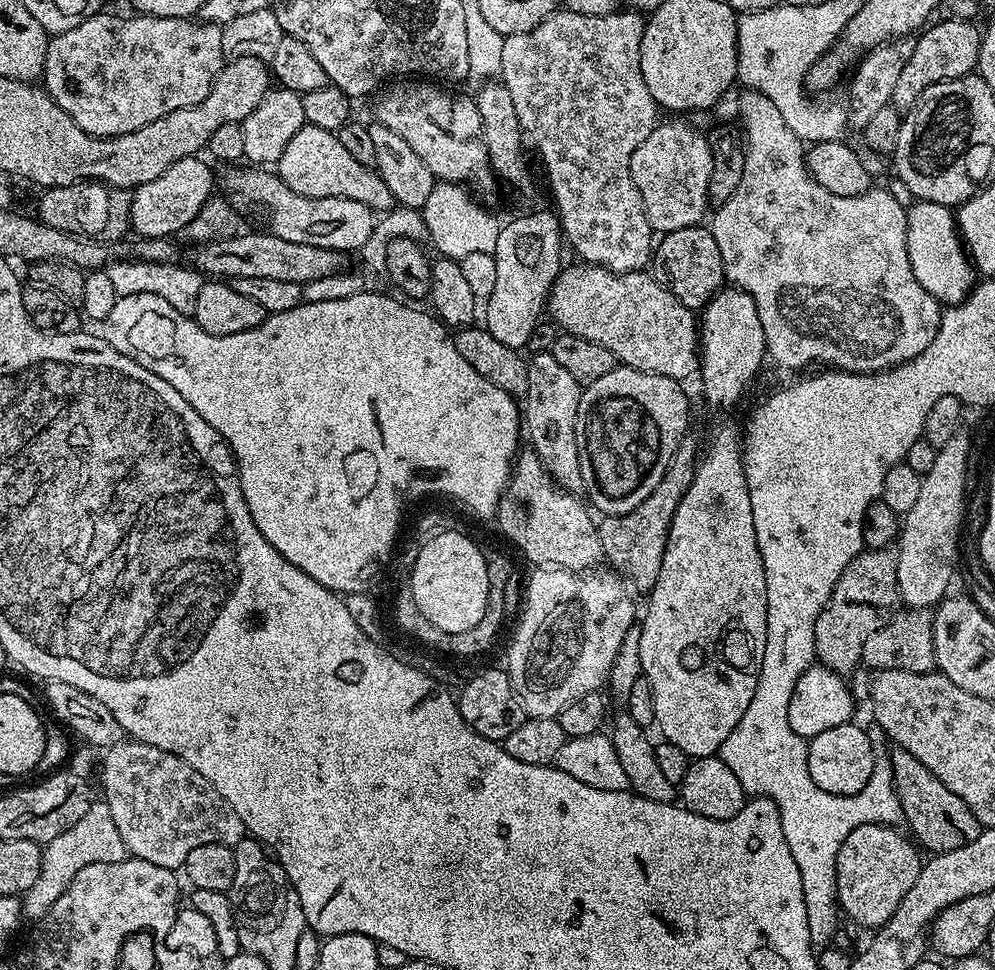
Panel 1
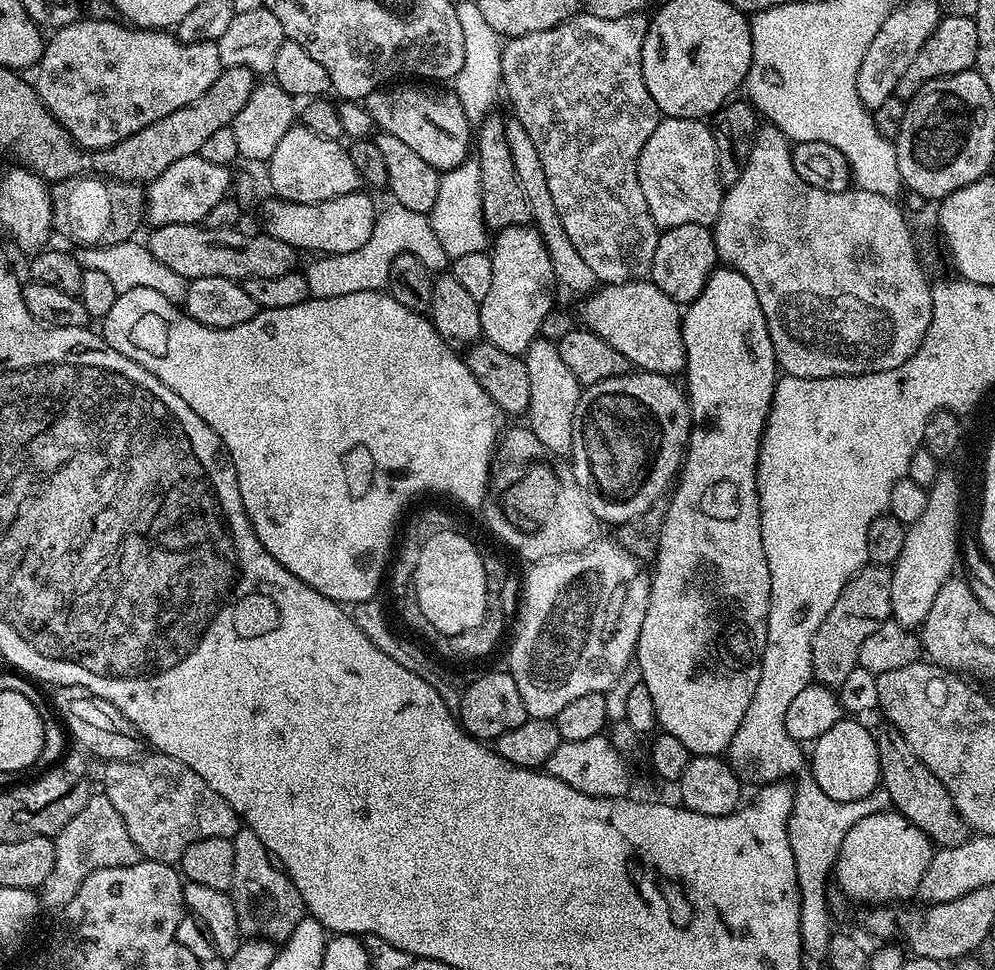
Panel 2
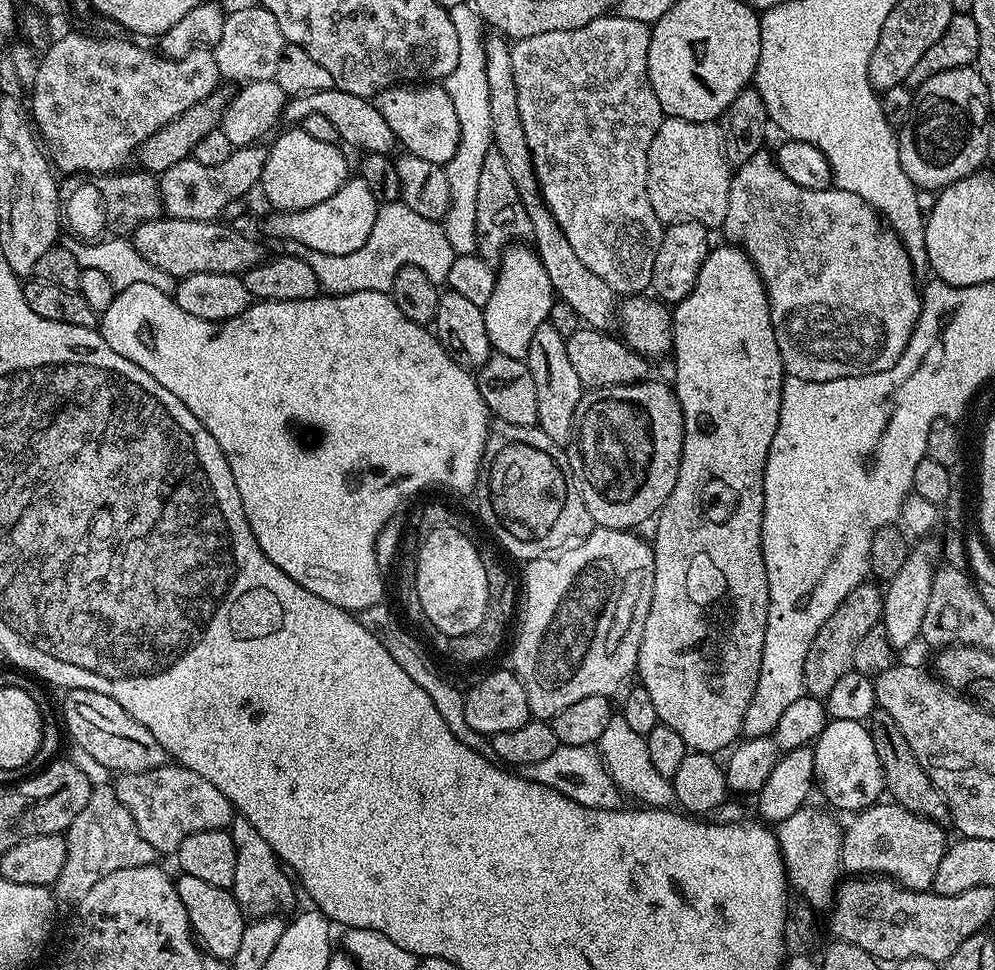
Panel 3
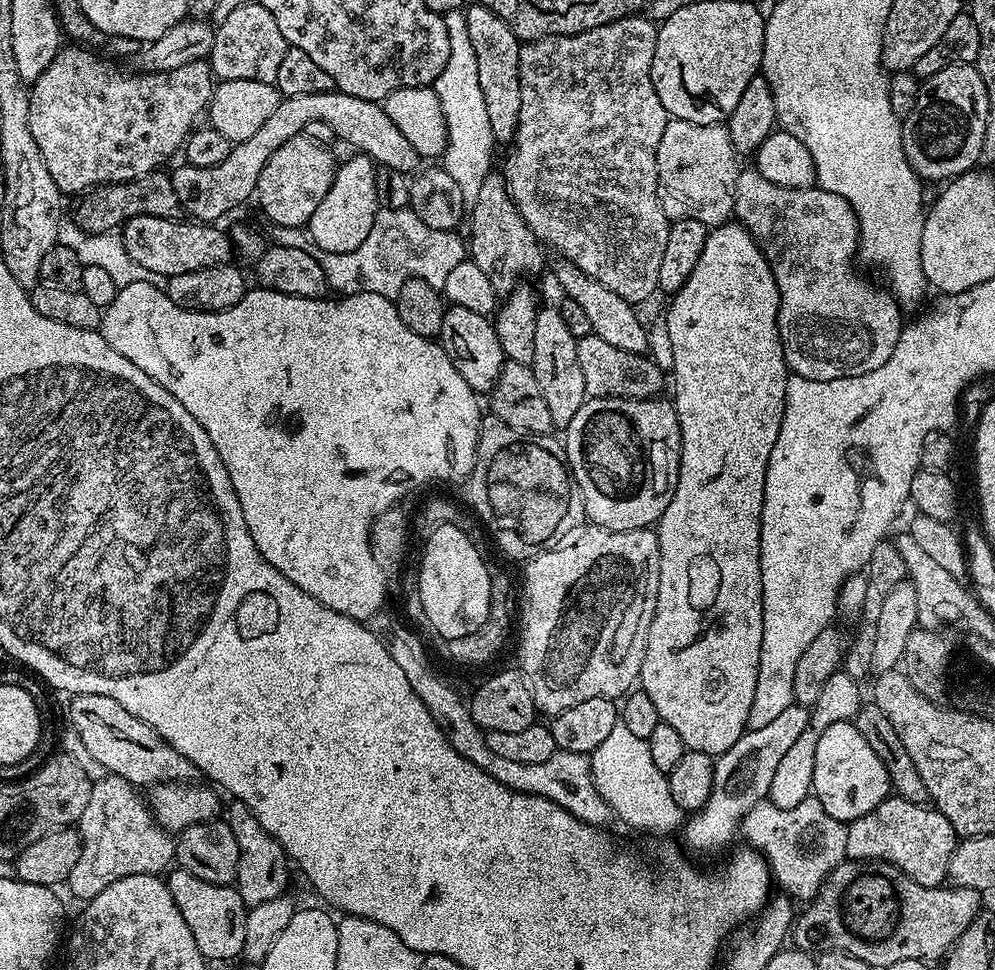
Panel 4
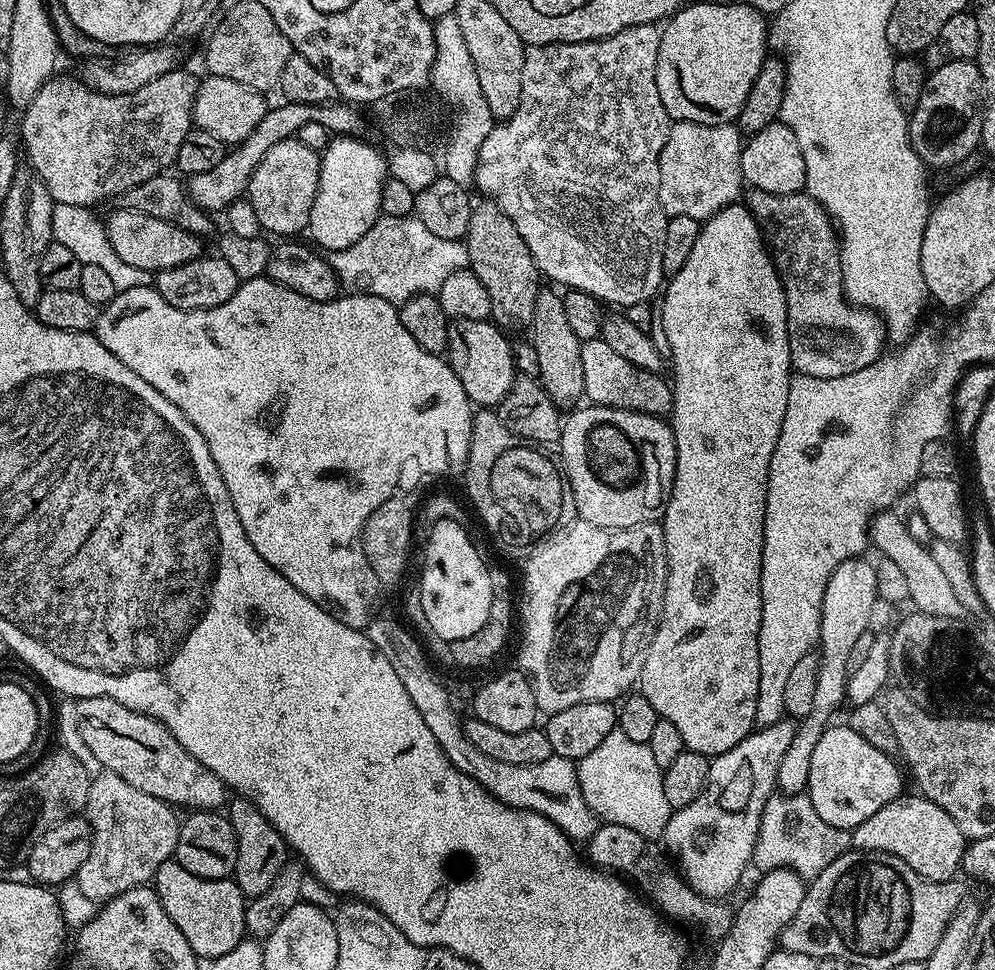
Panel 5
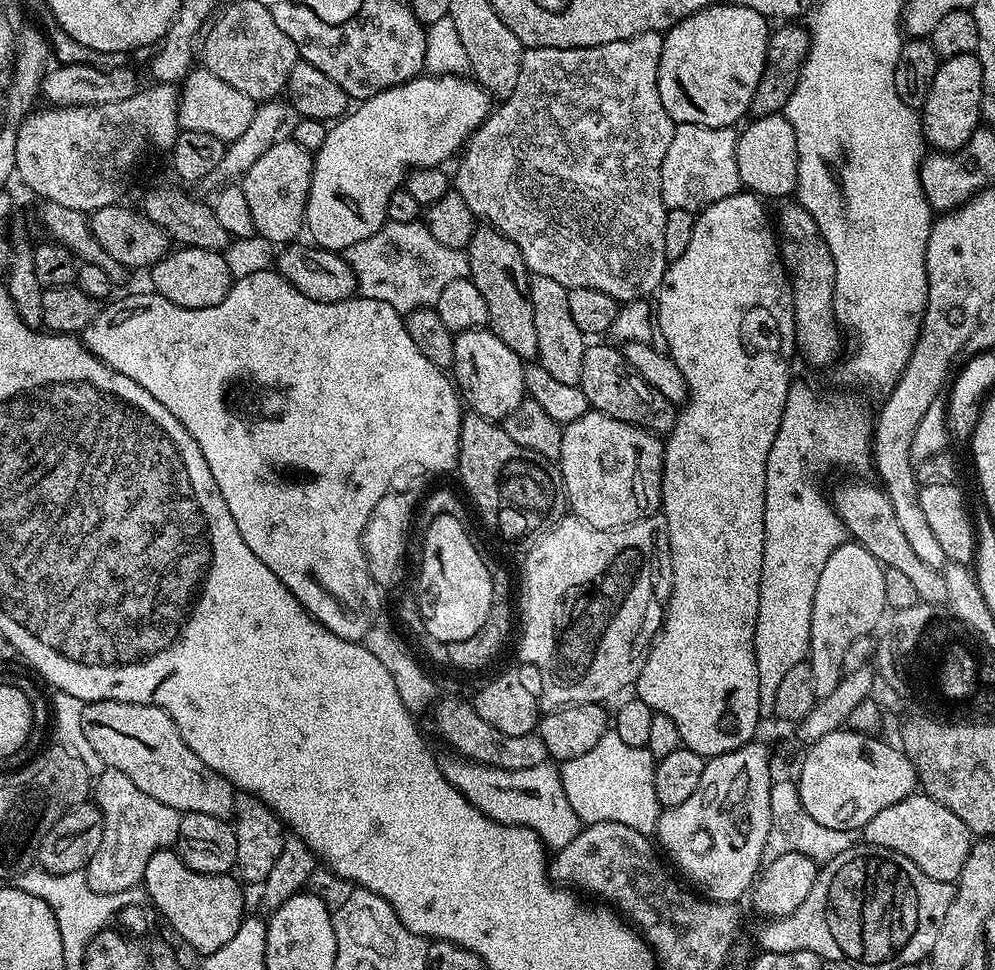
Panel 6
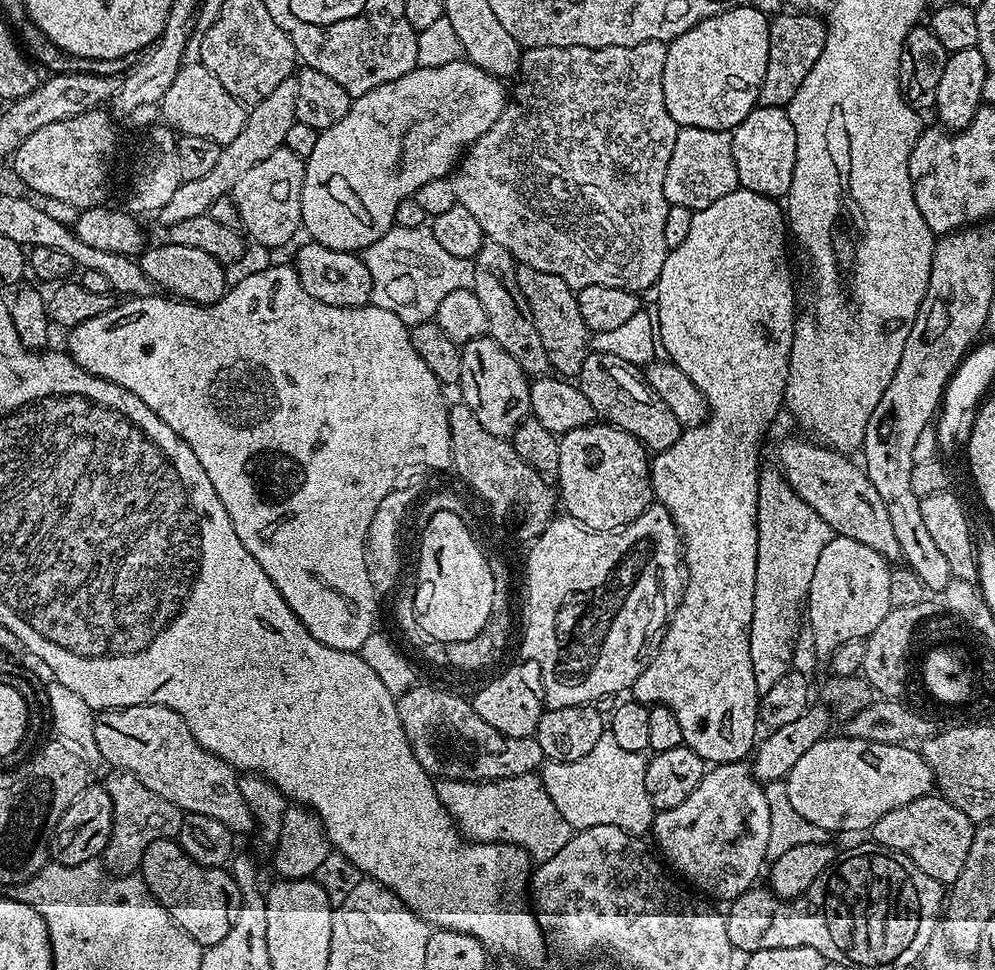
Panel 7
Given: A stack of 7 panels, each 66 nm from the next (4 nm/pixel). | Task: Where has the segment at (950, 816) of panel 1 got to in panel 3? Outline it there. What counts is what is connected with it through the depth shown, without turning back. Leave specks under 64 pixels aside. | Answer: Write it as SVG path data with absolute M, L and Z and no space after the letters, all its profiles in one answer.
M878 708L869 716L868 729L874 740L874 750L877 751L878 762L882 762L887 795L906 810L924 816L927 820L947 821L949 819L948 804L944 800L944 795L937 790L934 782L930 782L926 770L922 770L918 758L914 758L914 752L910 749L909 742L903 737L902 730L898 729L894 718Z

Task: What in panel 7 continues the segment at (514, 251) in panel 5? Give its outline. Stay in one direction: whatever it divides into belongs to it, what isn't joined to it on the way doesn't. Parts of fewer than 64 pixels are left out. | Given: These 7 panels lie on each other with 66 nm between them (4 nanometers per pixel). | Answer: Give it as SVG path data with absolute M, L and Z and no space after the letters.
M485 239L484 245L478 250L478 254L471 259L474 266L474 282L471 290L478 294L478 302L482 302L482 310L486 310L486 322L488 323L488 335L518 366L525 376L535 378L549 375L550 365L546 358L546 346L542 346L542 338L534 327L534 318L530 314L530 306L518 290L518 274L516 273L516 261L506 250L506 246L498 246L498 242Z

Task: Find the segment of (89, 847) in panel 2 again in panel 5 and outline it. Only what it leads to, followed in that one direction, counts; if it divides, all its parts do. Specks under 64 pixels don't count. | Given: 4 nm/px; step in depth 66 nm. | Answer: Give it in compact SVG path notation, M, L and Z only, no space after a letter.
M100 770L91 781L86 818L92 827L92 845L86 862L76 871L74 883L86 898L103 902L131 888L147 885L158 866L175 857L180 820L172 813L173 805L142 794L142 790L130 786L118 774Z

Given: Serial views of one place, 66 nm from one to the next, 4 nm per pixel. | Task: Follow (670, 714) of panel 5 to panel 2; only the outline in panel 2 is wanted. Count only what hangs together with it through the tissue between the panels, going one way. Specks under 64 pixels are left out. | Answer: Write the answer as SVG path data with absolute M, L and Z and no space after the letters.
M718 266L718 267L716 267L716 269L715 269L715 270L713 270L713 272L712 272L712 273L711 273L711 274L710 274L710 278L709 278L709 279L708 279L708 281L707 281L707 282L706 282L706 286L705 286L705 287L704 287L704 289L703 289L703 290L702 290L702 294L698 294L698 298L694 298L694 302L693 302L693 303L692 303L692 304L689 304L689 305L687 305L687 307L685 307L685 308L684 308L684 309L683 309L683 312L682 312L682 340L683 340L683 342L684 342L684 349L685 349L685 350L686 350L686 362L685 362L685 363L684 363L684 372L685 372L685 373L686 373L686 377L687 377L687 376L688 376L688 384L687 384L687 383L686 383L686 395L687 395L687 398L688 398L688 404L689 404L689 406L690 406L690 407L692 407L692 433L690 433L690 434L689 434L689 435L688 435L688 447L687 447L687 449L686 449L686 451L685 451L685 454L684 454L684 459L683 459L683 461L682 461L682 467L681 467L681 469L680 469L680 471L679 471L679 473L678 473L678 479L677 479L677 480L676 480L676 481L675 481L675 484L674 484L674 487L673 487L673 488L672 488L672 489L671 489L671 492L670 492L670 497L671 497L671 496L672 496L672 501L670 501L670 502L669 502L669 504L668 504L668 508L667 508L667 507L665 507L665 508L664 508L664 509L663 509L663 513L664 513L664 521L663 521L663 522L662 522L662 526L661 526L661 527L660 527L660 539L659 539L659 541L658 541L658 543L657 543L657 546L656 546L656 554L655 554L655 557L654 557L654 563L656 563L656 569L654 569L654 570L653 570L653 569L651 569L651 572L650 572L650 583L649 583L649 586L648 586L648 605L647 605L647 606L646 606L646 618L642 618L642 630L641 630L641 631L640 631L640 633L639 633L639 634L638 634L638 642L637 642L637 643L636 643L636 655L635 655L635 657L634 657L634 664L635 664L635 667L637 667L637 666L638 666L638 667L640 667L640 676L639 676L639 679L640 679L640 680L641 680L641 681L642 681L642 683L644 683L644 685L645 685L645 686L646 686L646 690L650 690L650 698L654 698L654 710L655 710L655 711L656 711L656 723L657 723L657 725L659 725L659 727L660 727L660 728L661 728L661 729L663 729L663 731L665 731L665 732L669 732L669 733L670 733L670 734L674 734L674 738L678 738L678 742L682 742L682 746L686 746L686 750L687 750L687 751L688 751L688 752L689 752L689 753L690 753L690 754L691 754L691 755L692 755L692 756L720 756L720 755L721 755L721 754L724 754L724 753L727 753L727 750L728 750L728 747L729 747L729 746L730 746L730 742L731 742L731 741L732 741L732 739L733 739L733 738L734 738L734 734L735 734L735 733L736 733L736 731L737 731L737 730L738 730L738 726L742 726L742 718L743 718L743 717L744 717L744 716L745 716L745 714L746 714L746 706L750 706L750 698L754 698L754 690L758 690L758 678L759 678L759 677L760 677L760 660L761 660L761 659L762 659L762 657L764 657L764 651L765 651L765 650L766 650L766 630L767 630L767 629L768 629L768 607L769 607L769 606L770 606L770 566L766 566L766 550L765 550L765 549L764 549L764 547L763 547L763 546L762 546L762 530L761 530L761 529L760 529L760 490L759 490L759 488L757 488L757 486L756 486L756 467L757 467L757 466L758 466L758 454L759 454L759 453L760 453L760 439L762 439L762 437L764 437L764 427L765 427L765 426L766 426L766 422L767 422L767 421L768 421L768 411L769 411L769 410L770 410L770 406L771 406L771 405L772 405L772 395L773 395L773 394L774 394L774 390L775 390L775 389L776 389L776 381L777 381L777 379L778 379L778 365L777 365L777 363L776 363L776 355L775 355L775 354L774 354L774 346L773 346L773 345L772 345L772 343L771 343L771 342L770 342L770 330L769 330L769 329L768 329L768 327L767 327L767 326L766 326L766 314L762 314L762 305L761 305L761 304L759 304L759 302L758 302L758 294L754 294L754 286L750 286L750 282L749 282L749 281L748 281L748 280L747 280L747 278L745 278L745 277L744 277L744 275L743 275L743 274L741 274L741 272L740 272L740 271L739 271L739 270L738 270L738 269L737 269L737 268L730 268L730 267L727 267L727 266Z

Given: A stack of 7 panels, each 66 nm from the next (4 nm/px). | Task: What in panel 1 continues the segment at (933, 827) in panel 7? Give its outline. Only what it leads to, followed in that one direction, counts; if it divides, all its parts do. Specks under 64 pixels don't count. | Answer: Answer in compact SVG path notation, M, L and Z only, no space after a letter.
M863 824L858 830L850 830L846 842L842 842L842 850L838 850L838 907L847 919L849 916L864 928L878 930L883 926L898 910L902 898L910 894L910 886L914 886L914 878L920 873L921 849L900 830L891 824Z

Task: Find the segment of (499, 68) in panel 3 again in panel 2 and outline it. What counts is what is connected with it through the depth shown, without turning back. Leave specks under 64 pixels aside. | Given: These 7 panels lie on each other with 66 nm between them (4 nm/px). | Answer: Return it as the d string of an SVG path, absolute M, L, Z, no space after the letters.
M515 118L505 119L506 142L510 146L510 158L514 158L514 172L518 174L518 182L522 186L522 194L526 194L531 223L540 231L546 242L546 250L550 250L550 262L554 266L554 274L561 285L564 284L572 292L588 294L597 287L598 281L594 270L582 262L582 254L574 250L574 242L570 242L570 234L566 234L566 226L562 226L562 218L558 218L558 210L554 207L554 197L550 194L550 186L546 182L546 170L542 170L542 158L538 158L538 149L530 134L526 134L526 126Z

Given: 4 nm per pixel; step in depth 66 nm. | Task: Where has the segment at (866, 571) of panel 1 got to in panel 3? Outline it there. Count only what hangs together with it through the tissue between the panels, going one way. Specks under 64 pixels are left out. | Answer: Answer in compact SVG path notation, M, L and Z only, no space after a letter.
M865 582L850 590L838 610L834 610L834 614L822 622L818 634L814 634L814 642L810 642L810 650L806 650L804 667L804 691L809 697L826 698L830 690L834 690L838 678L853 671L854 649L871 628L881 623L884 614L884 598L881 589L875 586L875 583Z

